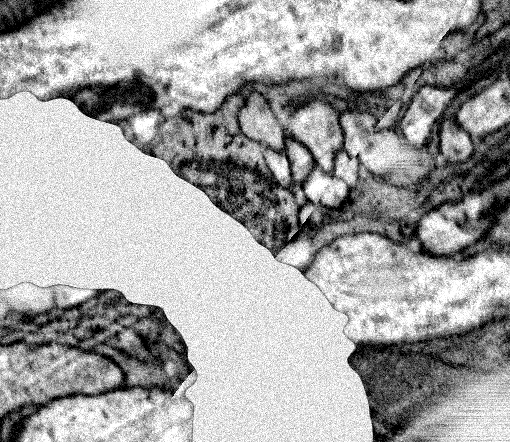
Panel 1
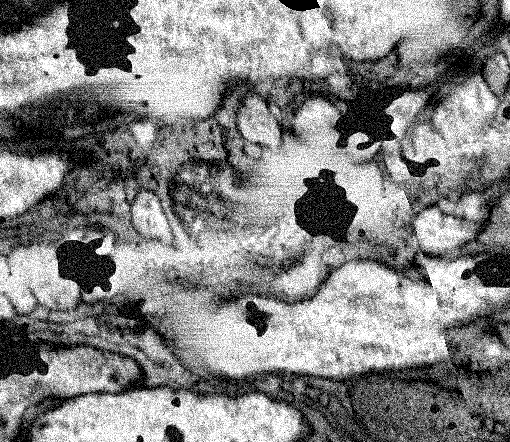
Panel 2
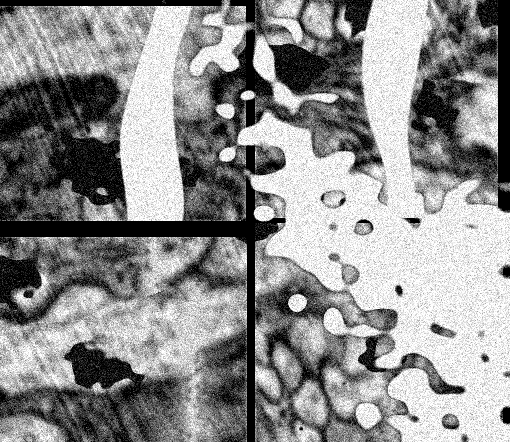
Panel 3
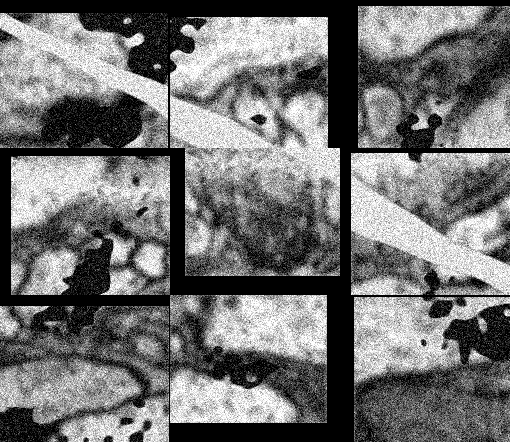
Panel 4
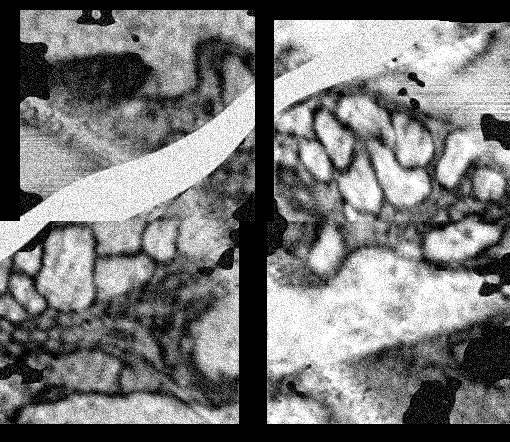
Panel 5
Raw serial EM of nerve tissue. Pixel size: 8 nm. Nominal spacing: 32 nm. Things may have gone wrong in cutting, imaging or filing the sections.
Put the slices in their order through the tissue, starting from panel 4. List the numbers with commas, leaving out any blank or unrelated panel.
4, 1, 2, 3, 5

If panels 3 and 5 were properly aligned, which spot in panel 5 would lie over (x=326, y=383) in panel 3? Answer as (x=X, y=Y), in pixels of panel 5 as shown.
(x=380, y=172)

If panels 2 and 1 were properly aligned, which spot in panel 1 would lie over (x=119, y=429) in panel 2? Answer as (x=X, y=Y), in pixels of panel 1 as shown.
(x=94, y=433)

